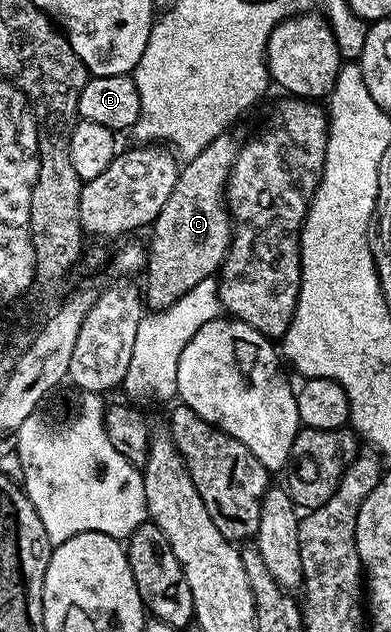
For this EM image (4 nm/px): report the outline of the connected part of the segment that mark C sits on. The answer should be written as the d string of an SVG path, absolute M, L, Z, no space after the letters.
M233 134L217 136L213 144L182 163L165 208L161 208L149 227L151 243L145 246L145 302L152 311L164 310L185 296L185 292L197 288L201 280L218 275L225 260L231 246L231 216L227 213L225 187L241 145Z

